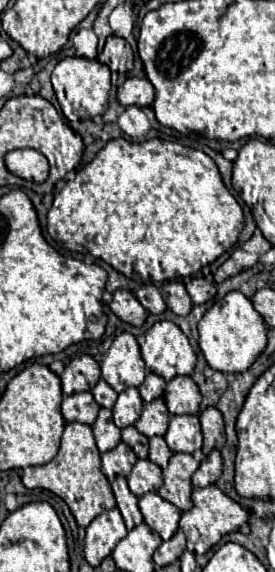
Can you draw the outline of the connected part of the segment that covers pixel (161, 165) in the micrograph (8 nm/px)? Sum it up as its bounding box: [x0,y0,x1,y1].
[48,137,244,283]

